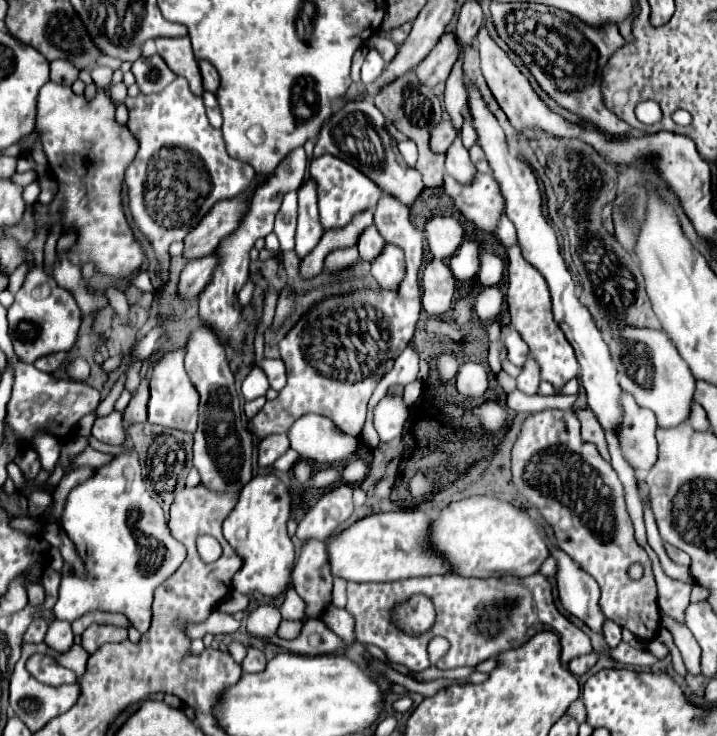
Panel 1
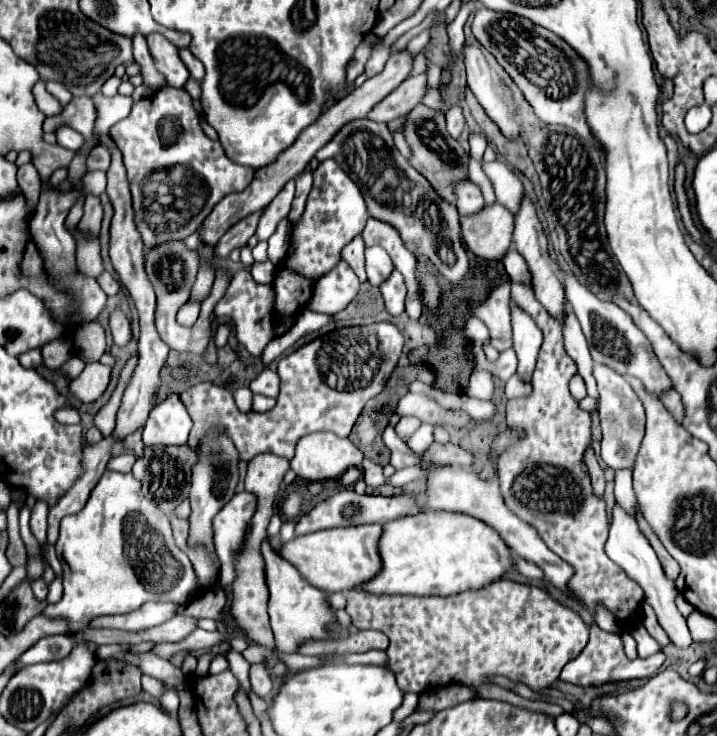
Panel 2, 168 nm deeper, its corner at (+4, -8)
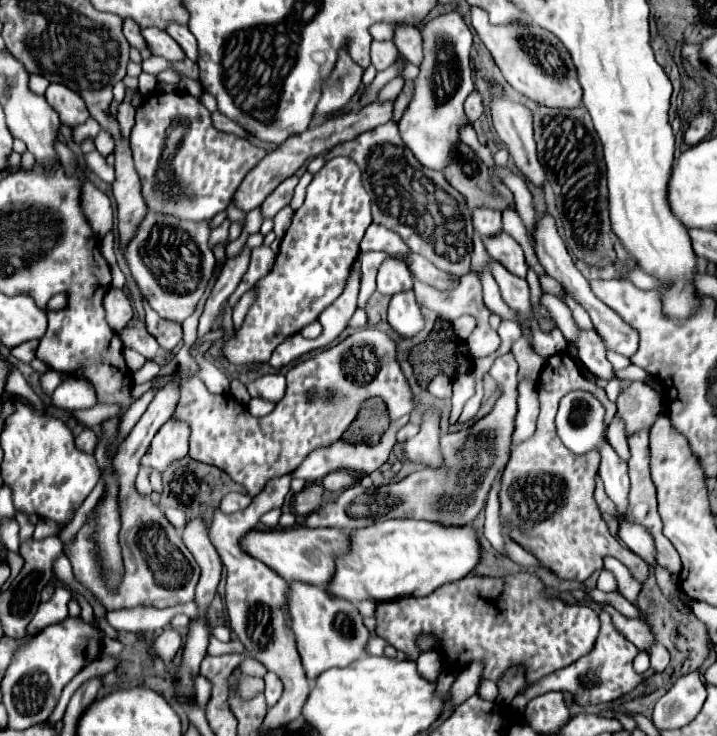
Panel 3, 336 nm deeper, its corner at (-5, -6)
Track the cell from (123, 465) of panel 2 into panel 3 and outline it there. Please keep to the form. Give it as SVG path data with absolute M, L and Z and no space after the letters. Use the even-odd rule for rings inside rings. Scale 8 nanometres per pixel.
M142 468L142 470L138 472L138 478L136 478L136 490L138 490L140 496L150 496L150 494L152 494L152 486L150 486L146 468Z

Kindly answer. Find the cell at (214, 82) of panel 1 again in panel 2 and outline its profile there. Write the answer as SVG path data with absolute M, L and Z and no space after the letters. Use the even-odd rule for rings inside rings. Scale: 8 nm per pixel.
M183 48L183 50L179 50L179 52L181 52L181 58L183 58L189 74L191 74L197 82L201 82L201 80L205 78L205 68L203 68L203 64L189 52L189 48Z

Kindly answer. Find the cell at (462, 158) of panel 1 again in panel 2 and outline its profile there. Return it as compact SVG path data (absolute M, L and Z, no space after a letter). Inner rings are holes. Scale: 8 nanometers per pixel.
M459 180L455 184L453 192L457 196L459 214L473 214L473 212L481 210L481 206L485 206L481 188L475 182L471 182L471 180Z

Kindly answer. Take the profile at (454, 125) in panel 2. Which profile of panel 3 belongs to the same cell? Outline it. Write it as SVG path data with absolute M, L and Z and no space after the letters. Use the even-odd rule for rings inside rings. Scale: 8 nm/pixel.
M474 90L474 92L466 98L464 108L466 108L466 116L470 118L470 122L478 120L480 114L484 112L484 96L482 96L478 90Z

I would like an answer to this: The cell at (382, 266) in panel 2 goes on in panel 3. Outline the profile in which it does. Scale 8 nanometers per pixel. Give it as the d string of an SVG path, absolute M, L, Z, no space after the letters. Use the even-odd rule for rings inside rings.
M388 258L380 266L380 270L378 270L378 286L376 286L376 290L380 294L394 296L396 292L412 290L412 286L414 286L412 274L410 274L410 270L406 268L404 262L394 260L394 258Z

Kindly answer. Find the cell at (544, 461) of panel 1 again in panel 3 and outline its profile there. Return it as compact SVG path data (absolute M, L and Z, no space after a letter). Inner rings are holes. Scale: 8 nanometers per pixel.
M566 352L554 354L546 360L538 376L540 392L540 416L536 422L536 432L512 448L512 456L502 474L500 488L500 518L502 536L508 536L524 550L528 550L544 568L554 572L562 580L584 582L594 570L602 570L602 558L614 556L624 566L630 568L632 576L640 582L648 576L648 566L642 558L624 548L610 532L602 514L594 502L594 484L598 474L598 452L588 452L578 456L570 452L556 434L554 416L558 412L558 402L570 390L584 388L594 392L602 404L606 404L606 422L616 414L616 404L610 402L604 390L596 388L594 382L584 378L580 364Z

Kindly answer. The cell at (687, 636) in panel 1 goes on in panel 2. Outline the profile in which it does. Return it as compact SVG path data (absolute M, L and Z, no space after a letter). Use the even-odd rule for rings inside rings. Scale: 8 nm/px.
M619 506L613 508L611 532L609 532L609 540L605 544L605 552L607 552L607 556L615 564L619 564L645 590L645 600L655 610L657 622L667 632L667 636L671 638L671 642L677 648L681 648L681 650L689 648L693 644L693 640L691 640L691 634L689 634L689 628L687 628L685 618L681 618L681 612L675 606L675 598L679 596L679 592L675 588L675 582L665 576L665 572L663 572L661 564L659 564L659 558L655 556L655 550L651 548L651 544L647 542L647 538L639 532L637 522L623 508L619 508Z

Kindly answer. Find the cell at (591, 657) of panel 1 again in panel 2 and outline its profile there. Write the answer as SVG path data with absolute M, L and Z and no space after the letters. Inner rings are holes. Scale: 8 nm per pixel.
M593 624L587 646L583 648L583 652L575 660L571 660L563 668L561 680L571 682L571 684L579 684L579 686L599 686L599 684L605 684L605 682L619 682L619 680L633 680L633 678L649 678L649 676L653 676L653 674L659 672L663 660L665 660L665 654L663 652L657 652L657 654L653 654L649 658L629 660L625 656L625 652L623 652L623 644L621 644L619 634L603 632L599 626Z

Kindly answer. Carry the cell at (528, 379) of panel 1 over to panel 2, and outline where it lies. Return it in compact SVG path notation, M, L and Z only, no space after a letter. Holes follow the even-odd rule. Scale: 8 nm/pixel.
M511 302L511 324L513 324L513 348L519 358L517 376L525 384L531 384L537 354L541 348L541 330L537 330L529 314L521 312L513 302Z

